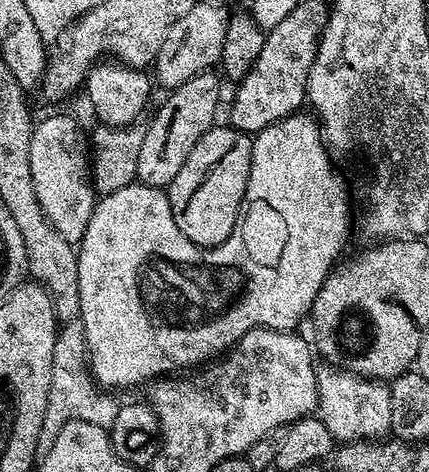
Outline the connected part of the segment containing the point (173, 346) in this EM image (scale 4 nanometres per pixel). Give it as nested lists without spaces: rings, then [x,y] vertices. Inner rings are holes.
[[[297,112],[284,118],[281,122],[270,124],[258,131],[252,140],[250,156],[250,180],[246,184],[246,196],[242,217],[236,223],[234,232],[222,244],[217,246],[196,246],[186,236],[182,236],[182,228],[174,220],[174,212],[170,208],[167,193],[158,187],[133,184],[126,188],[118,188],[118,192],[105,194],[95,203],[93,215],[86,227],[84,238],[78,243],[78,296],[80,297],[80,317],[88,350],[88,364],[91,374],[101,387],[112,392],[124,390],[127,386],[140,386],[144,381],[159,379],[173,372],[184,372],[189,368],[200,368],[211,363],[217,356],[223,355],[236,345],[237,340],[246,336],[246,332],[262,328],[271,330],[295,331],[300,321],[307,319],[312,313],[312,305],[322,288],[322,284],[337,265],[340,253],[348,242],[348,233],[354,226],[352,206],[348,203],[348,186],[344,178],[336,174],[332,167],[334,161],[321,131],[319,121],[311,113]]]

